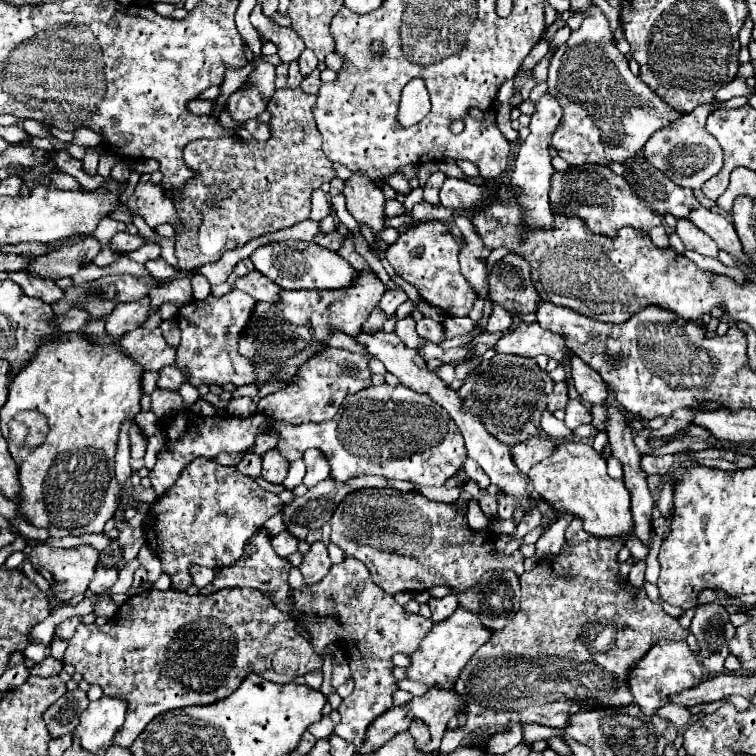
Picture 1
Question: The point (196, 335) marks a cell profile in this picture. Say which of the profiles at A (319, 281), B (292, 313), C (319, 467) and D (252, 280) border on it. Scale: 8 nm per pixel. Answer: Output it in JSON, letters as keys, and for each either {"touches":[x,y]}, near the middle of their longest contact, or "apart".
{"A":"apart","B":{"touches":[236,344]},"C":"apart","D":{"touches":[247,293]}}

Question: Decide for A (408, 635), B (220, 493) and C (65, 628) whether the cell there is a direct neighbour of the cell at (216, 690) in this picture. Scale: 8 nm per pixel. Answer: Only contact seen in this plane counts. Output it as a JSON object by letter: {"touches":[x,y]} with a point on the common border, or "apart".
{"A":{"touches":[313,650]},"B":{"touches":[178,589]},"C":{"touches":[75,630]}}

